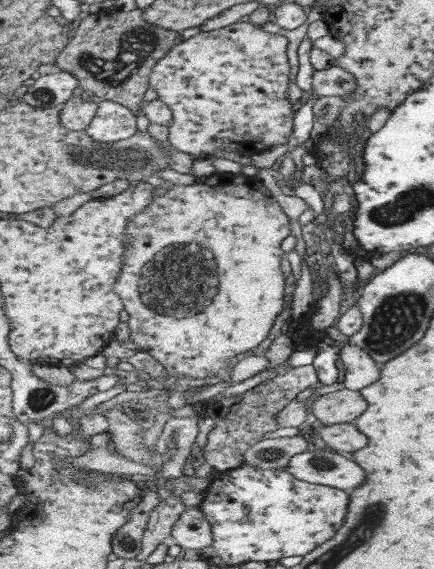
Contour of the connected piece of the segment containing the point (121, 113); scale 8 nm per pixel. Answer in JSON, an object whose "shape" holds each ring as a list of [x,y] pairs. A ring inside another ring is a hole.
{"shape":[[[110,100],[98,101],[98,114],[85,130],[92,139],[114,143],[134,136],[138,132],[135,113],[126,106]]]}

